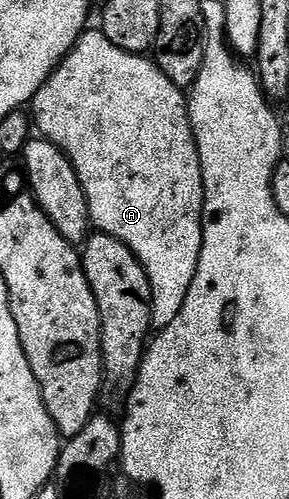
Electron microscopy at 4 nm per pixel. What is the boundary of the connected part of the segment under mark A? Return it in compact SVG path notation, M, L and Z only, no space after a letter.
M86 30L77 40L77 45L66 54L65 61L50 76L47 83L35 94L31 105L31 119L36 131L44 139L53 143L57 148L65 151L65 157L75 166L75 174L79 174L79 186L83 186L83 194L87 198L89 219L97 232L107 234L119 242L123 242L135 254L135 258L143 266L147 274L147 282L151 286L149 309L153 319L152 327L160 330L171 326L171 322L183 310L183 301L187 298L187 290L191 290L191 282L195 282L195 270L199 266L199 254L203 246L203 230L201 229L201 211L205 201L203 190L203 170L199 162L199 150L195 146L195 138L189 121L189 102L186 93L148 55L136 52L124 52L115 46L99 30Z

